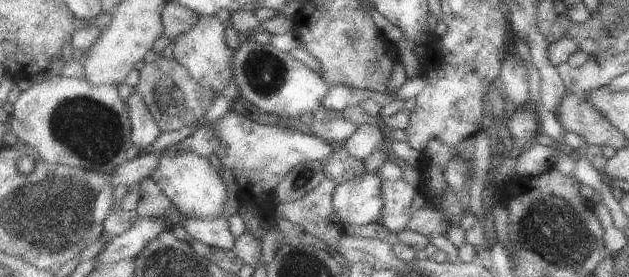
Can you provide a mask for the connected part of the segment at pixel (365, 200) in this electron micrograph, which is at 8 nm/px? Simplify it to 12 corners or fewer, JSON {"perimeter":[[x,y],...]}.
{"perimeter":[[369,172],[337,186],[345,224],[381,222],[384,180]]}

